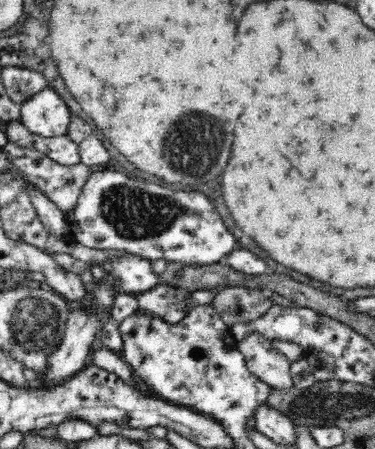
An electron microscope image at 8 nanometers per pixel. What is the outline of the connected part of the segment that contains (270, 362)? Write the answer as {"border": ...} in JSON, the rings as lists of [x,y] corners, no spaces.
{"border":[[[260,334],[248,335],[248,337],[244,337],[244,339],[238,343],[238,348],[242,355],[245,356],[248,369],[272,389],[286,391],[286,389],[295,387],[294,378],[292,378],[292,372],[290,371],[292,362],[273,348],[271,340],[266,339]]]}

